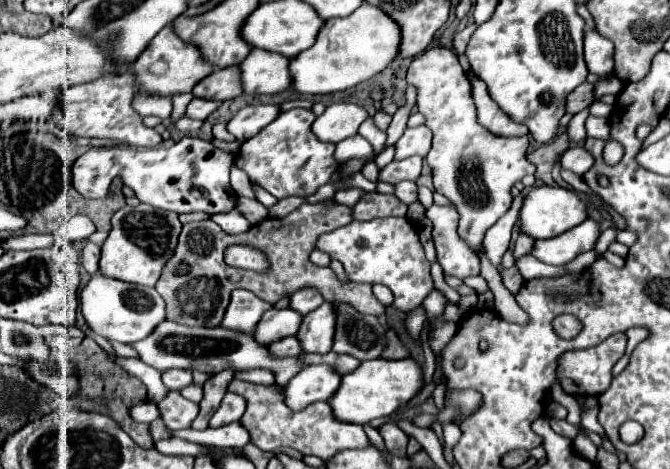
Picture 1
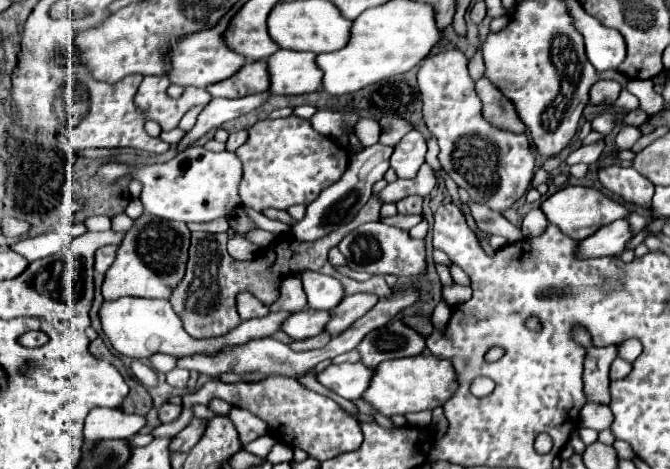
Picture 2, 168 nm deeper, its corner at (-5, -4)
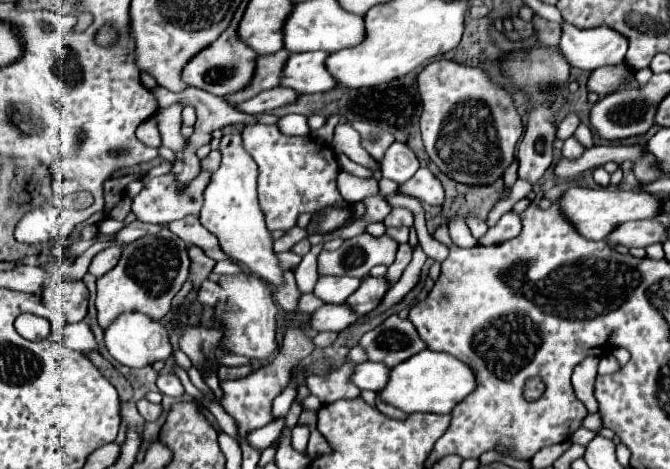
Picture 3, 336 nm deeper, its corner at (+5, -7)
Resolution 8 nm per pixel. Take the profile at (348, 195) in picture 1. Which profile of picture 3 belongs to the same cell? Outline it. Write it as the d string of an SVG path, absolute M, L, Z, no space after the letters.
M421 167L409 181L401 183L397 193L415 197L419 201L425 201L429 205L441 205L443 203L443 187L439 179L425 167Z

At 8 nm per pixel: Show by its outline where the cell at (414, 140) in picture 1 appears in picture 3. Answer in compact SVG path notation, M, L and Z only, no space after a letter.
M395 141L387 151L385 157L381 161L381 169L383 169L383 177L395 181L395 183L403 183L407 179L411 179L415 175L415 171L419 169L419 161L415 157L415 153L401 141Z

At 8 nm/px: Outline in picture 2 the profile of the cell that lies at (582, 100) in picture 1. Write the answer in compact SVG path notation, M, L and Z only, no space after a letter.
M597 80L591 86L591 104L603 104L603 102L615 102L621 92L621 84L615 80Z

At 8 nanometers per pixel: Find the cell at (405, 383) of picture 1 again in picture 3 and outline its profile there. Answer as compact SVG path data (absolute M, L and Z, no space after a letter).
M421 351L407 361L389 369L387 385L377 391L379 399L405 411L405 413L449 413L459 401L463 401L475 389L473 371L461 363L459 359L451 357L449 353L435 353L435 351Z

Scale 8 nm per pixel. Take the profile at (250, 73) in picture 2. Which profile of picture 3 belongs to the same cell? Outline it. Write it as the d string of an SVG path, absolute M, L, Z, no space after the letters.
M281 49L273 55L261 55L257 57L257 65L255 65L255 75L253 81L249 81L249 85L237 93L229 93L225 95L225 101L229 103L241 103L247 97L255 97L257 93L265 91L265 89L273 89L279 85L281 79L281 71L283 71L283 63L289 57L289 51Z

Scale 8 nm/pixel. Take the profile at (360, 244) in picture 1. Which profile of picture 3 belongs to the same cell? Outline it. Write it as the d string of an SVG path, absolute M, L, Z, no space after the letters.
M367 231L345 239L337 251L319 253L321 275L349 275L367 277L375 265L389 267L395 261L395 241L387 235L373 237Z

